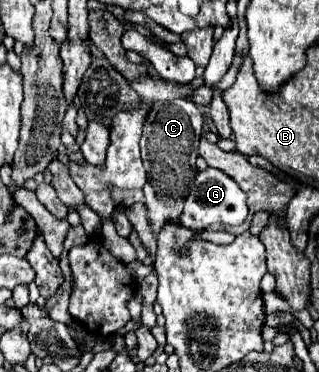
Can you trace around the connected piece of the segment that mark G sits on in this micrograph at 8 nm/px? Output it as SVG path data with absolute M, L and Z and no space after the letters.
M206 169L202 173L196 175L194 179L194 189L192 193L188 193L186 203L184 203L184 211L180 215L180 223L188 229L194 231L202 231L208 225L242 225L242 221L248 215L248 207L246 207L246 193L224 173L218 169Z

